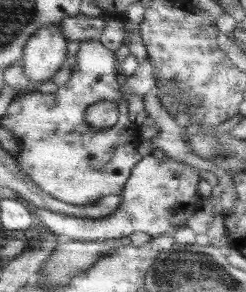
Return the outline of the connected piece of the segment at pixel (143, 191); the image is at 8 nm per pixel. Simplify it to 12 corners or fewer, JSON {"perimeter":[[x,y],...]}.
{"perimeter":[[149,154],[109,218],[35,214],[71,242],[173,232],[201,208],[193,168]]}

